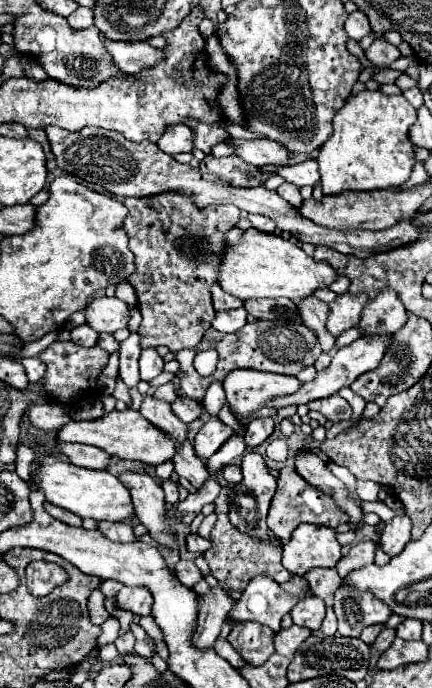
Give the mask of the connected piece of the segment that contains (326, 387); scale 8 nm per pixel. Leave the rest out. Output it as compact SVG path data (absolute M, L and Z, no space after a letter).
M363 335L359 337L357 341L353 341L351 345L347 347L341 347L337 349L337 353L333 355L333 361L329 363L327 369L319 371L317 377L309 383L303 383L303 387L287 397L281 397L281 399L273 399L267 403L267 407L273 407L273 409L279 409L279 407L285 407L285 405L301 405L301 403L309 403L313 399L321 399L321 397L329 397L329 395L335 395L339 393L339 389L343 387L349 387L361 373L365 371L373 371L381 359L385 357L385 353L391 349L391 343L393 343L393 335Z

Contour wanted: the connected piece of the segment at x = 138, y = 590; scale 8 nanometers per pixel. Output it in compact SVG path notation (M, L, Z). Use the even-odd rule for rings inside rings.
M123 587L117 593L117 605L135 615L149 615L153 605L153 595L147 587Z

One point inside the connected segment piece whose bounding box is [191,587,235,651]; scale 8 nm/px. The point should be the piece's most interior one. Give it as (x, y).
(215, 605)

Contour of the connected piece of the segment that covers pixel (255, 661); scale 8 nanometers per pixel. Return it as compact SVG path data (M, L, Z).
M237 623L227 641L235 645L239 655L251 665L263 665L273 655L273 631L259 623Z

